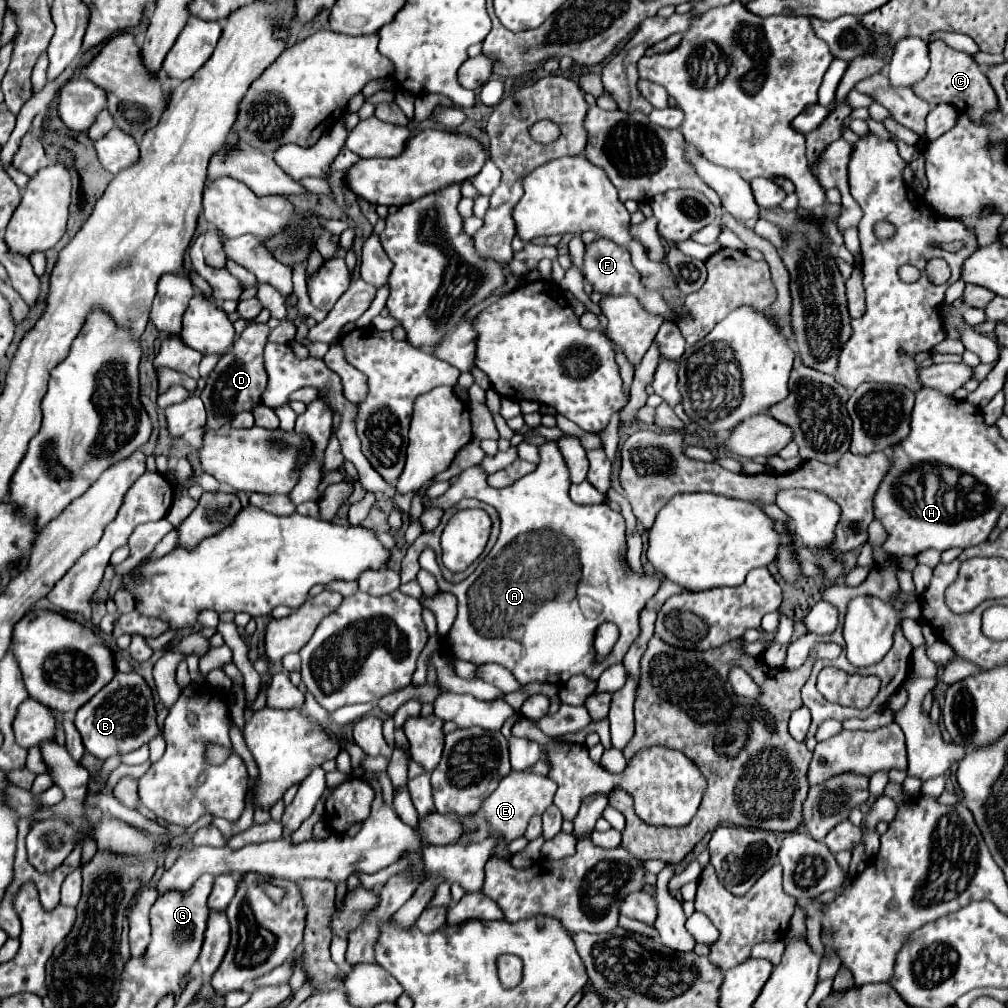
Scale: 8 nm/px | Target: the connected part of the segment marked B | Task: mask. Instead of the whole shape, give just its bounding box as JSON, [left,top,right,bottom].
[75,672,159,760]

